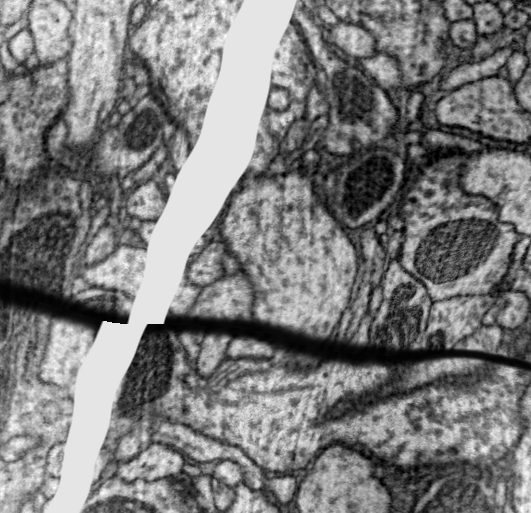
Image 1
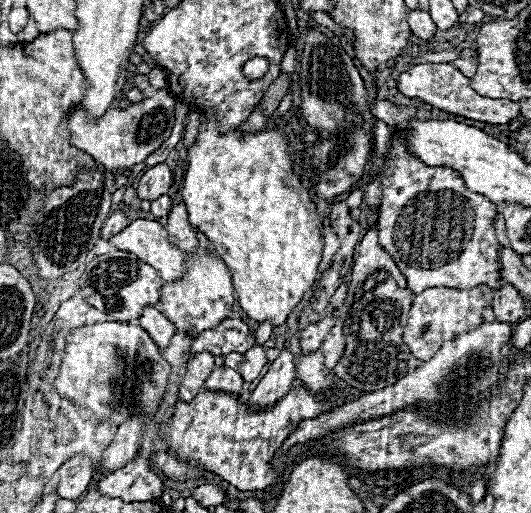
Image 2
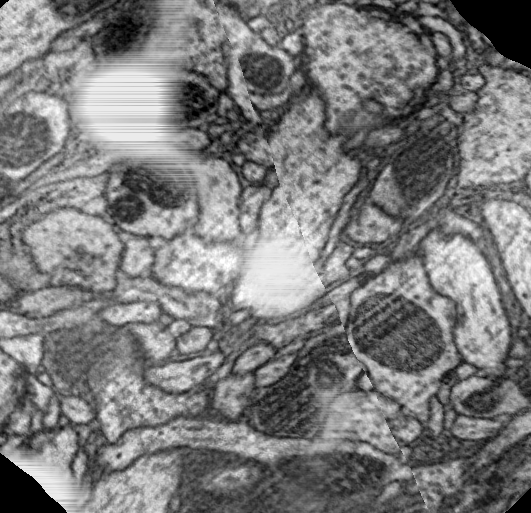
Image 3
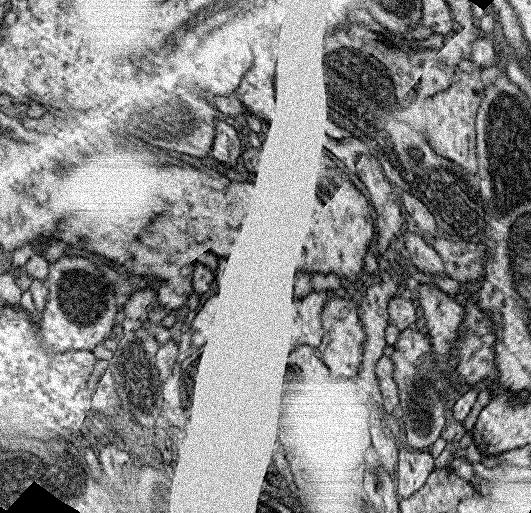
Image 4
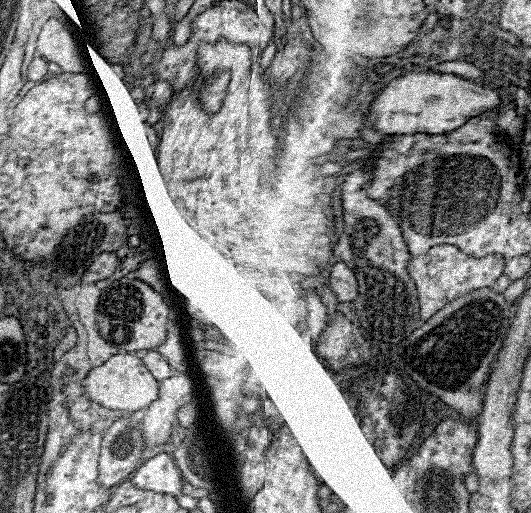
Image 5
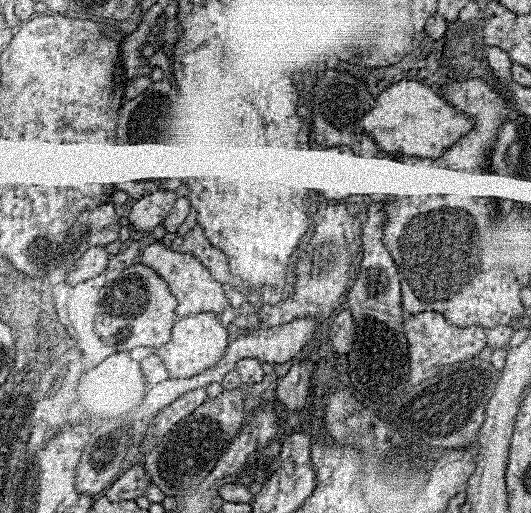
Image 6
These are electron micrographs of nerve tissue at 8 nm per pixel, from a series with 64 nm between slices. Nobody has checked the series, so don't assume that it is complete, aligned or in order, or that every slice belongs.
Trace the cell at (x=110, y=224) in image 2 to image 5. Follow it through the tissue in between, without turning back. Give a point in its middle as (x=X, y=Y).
(x=101, y=268)

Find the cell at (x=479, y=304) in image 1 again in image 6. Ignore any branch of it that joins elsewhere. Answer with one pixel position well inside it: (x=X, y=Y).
(x=435, y=343)

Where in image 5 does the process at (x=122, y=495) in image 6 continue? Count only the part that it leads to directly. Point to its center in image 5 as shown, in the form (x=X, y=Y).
(x=159, y=473)

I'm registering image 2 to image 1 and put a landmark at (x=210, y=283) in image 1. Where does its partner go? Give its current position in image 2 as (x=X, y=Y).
(x=186, y=249)

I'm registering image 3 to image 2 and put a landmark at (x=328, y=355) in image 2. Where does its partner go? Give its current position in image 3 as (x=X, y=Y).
(x=262, y=378)

